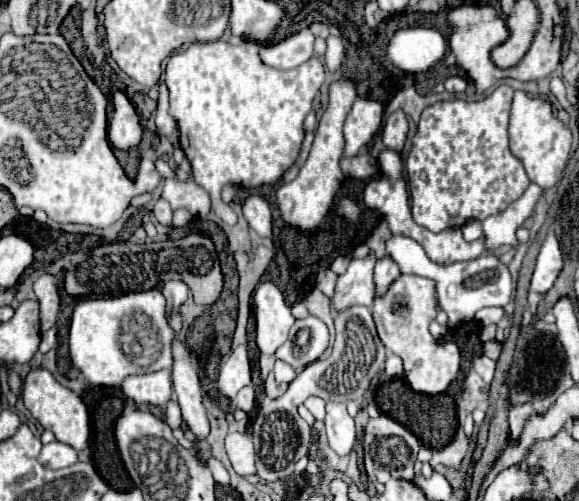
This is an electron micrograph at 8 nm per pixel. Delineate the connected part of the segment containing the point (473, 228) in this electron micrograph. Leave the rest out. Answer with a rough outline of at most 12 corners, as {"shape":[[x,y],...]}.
{"shape":[[469,221],[463,229],[465,239],[481,237],[481,221]]}

